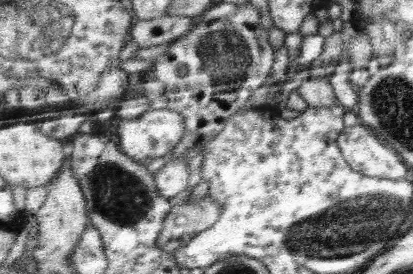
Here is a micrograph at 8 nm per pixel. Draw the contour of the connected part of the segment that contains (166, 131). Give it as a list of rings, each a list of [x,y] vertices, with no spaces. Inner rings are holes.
[[[151,109],[136,119],[122,119],[118,125],[120,146],[132,158],[136,158],[145,165],[150,166],[150,162],[156,158],[166,158],[169,152],[181,143],[186,134],[187,120],[183,113],[166,109]]]

